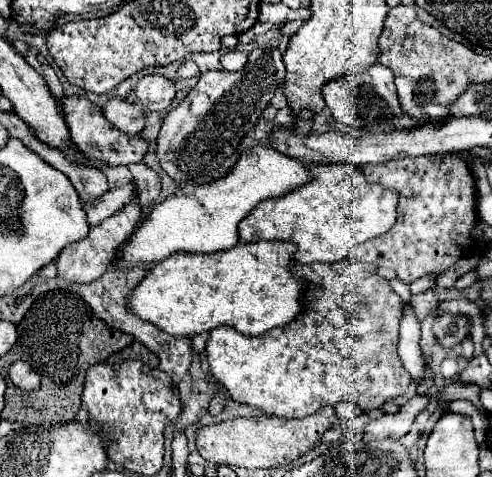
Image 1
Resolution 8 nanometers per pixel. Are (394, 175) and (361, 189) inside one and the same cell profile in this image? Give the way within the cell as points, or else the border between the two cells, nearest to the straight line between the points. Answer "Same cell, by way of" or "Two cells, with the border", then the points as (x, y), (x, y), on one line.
Two cells, with the border (397, 217), (397, 206), (399, 205), (398, 192), (386, 189), (386, 187), (378, 184), (368, 183), (361, 166)

